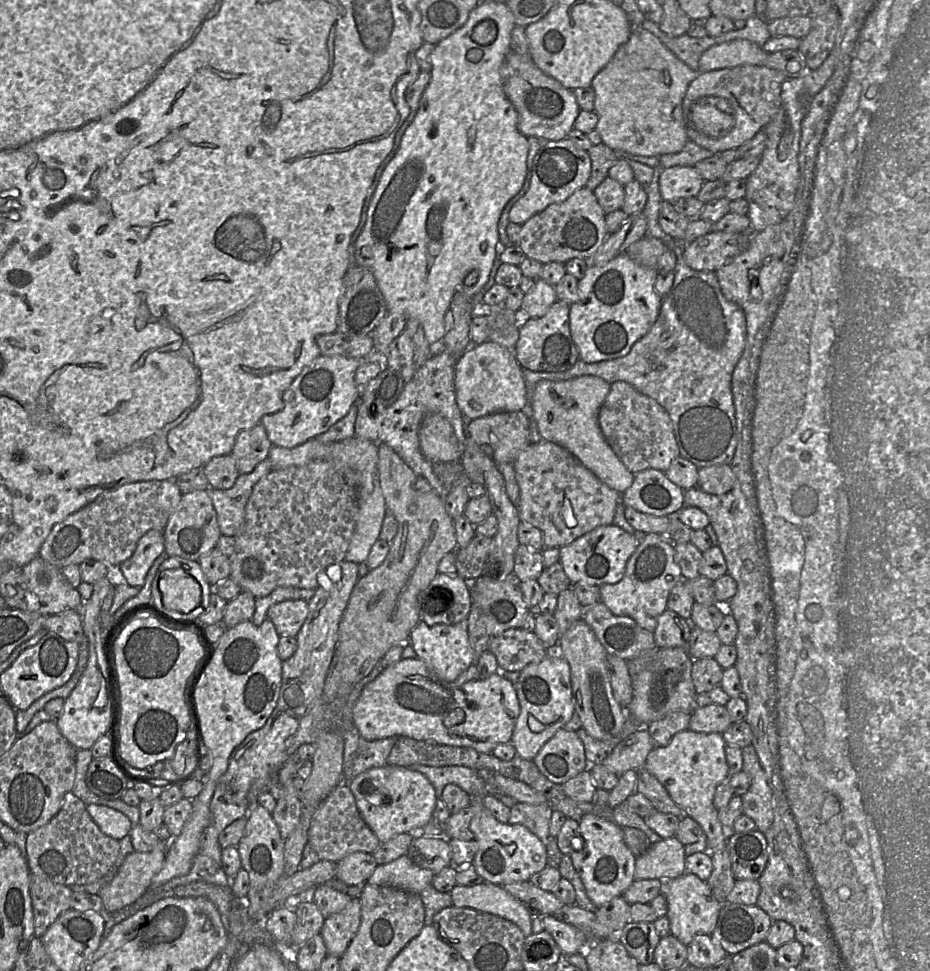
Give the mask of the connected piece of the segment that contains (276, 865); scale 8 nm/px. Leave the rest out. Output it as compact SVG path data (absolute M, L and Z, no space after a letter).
M261 805L252 807L247 814L244 833L237 845L242 868L249 875L250 887L262 887L266 883L276 882L283 876L284 847L285 840L281 837L272 813Z

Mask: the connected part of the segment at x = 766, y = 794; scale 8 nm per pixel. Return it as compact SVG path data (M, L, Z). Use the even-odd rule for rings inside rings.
M753 744L742 748L742 755L742 770L751 777L750 788L741 796L743 814L753 819L756 828L764 833L769 829L774 819L773 795Z

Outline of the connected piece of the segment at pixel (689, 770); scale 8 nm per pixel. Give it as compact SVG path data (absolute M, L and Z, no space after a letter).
M686 729L676 733L666 746L655 746L647 756L645 768L666 788L672 800L682 808L685 816L693 818L703 829L707 838L707 851L711 854L727 843L728 830L719 820L714 804L717 786L729 778L725 747L727 743L721 733L700 733Z

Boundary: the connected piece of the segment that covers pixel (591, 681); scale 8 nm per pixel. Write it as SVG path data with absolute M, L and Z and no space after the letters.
M584 618L575 621L560 636L557 650L569 663L575 712L581 718L583 728L598 740L617 737L626 721L626 710L613 694L608 671L608 652Z

